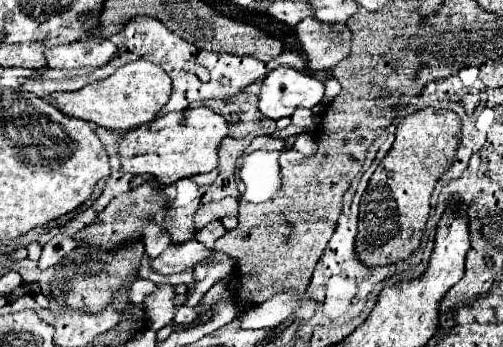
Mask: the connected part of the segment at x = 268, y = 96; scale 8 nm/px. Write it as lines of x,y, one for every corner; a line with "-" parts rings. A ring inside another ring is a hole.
279,67
273,73
267,75
267,79
261,85
261,93
259,93
259,111
277,121
281,117
291,117
295,109
313,109
323,97
323,83
311,75
305,75
303,71
297,69
289,69
289,67

